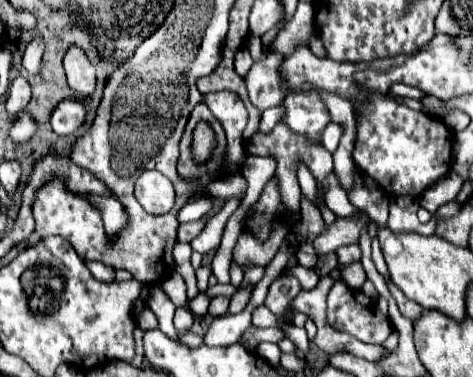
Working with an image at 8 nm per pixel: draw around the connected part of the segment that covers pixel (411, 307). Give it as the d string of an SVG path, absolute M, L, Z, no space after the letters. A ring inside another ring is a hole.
M387 281L387 287L389 287L389 291L391 291L391 295L395 297L395 301L397 301L397 307L399 307L399 311L407 317L407 319L415 319L419 313L421 313L421 307L415 303L415 301L411 301L411 299L407 299L401 291L399 291L399 287L395 287L395 283L391 283L391 281Z

